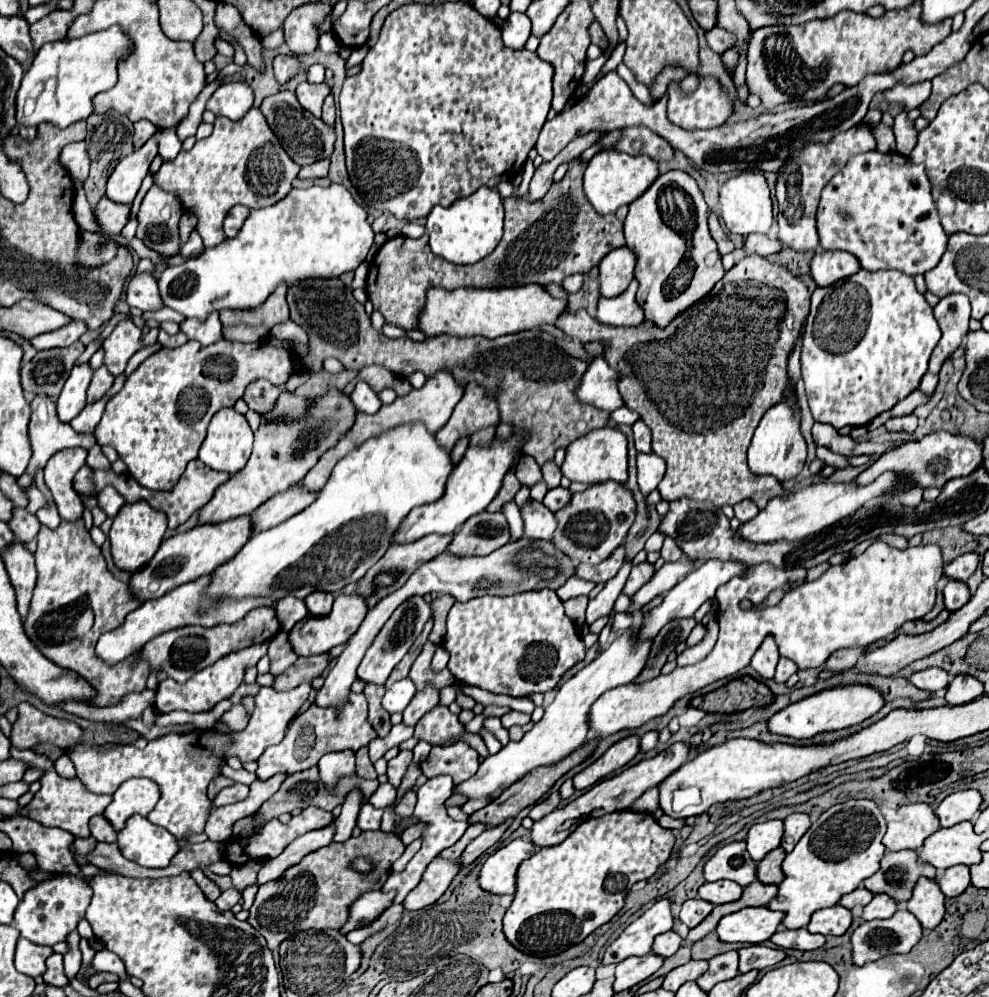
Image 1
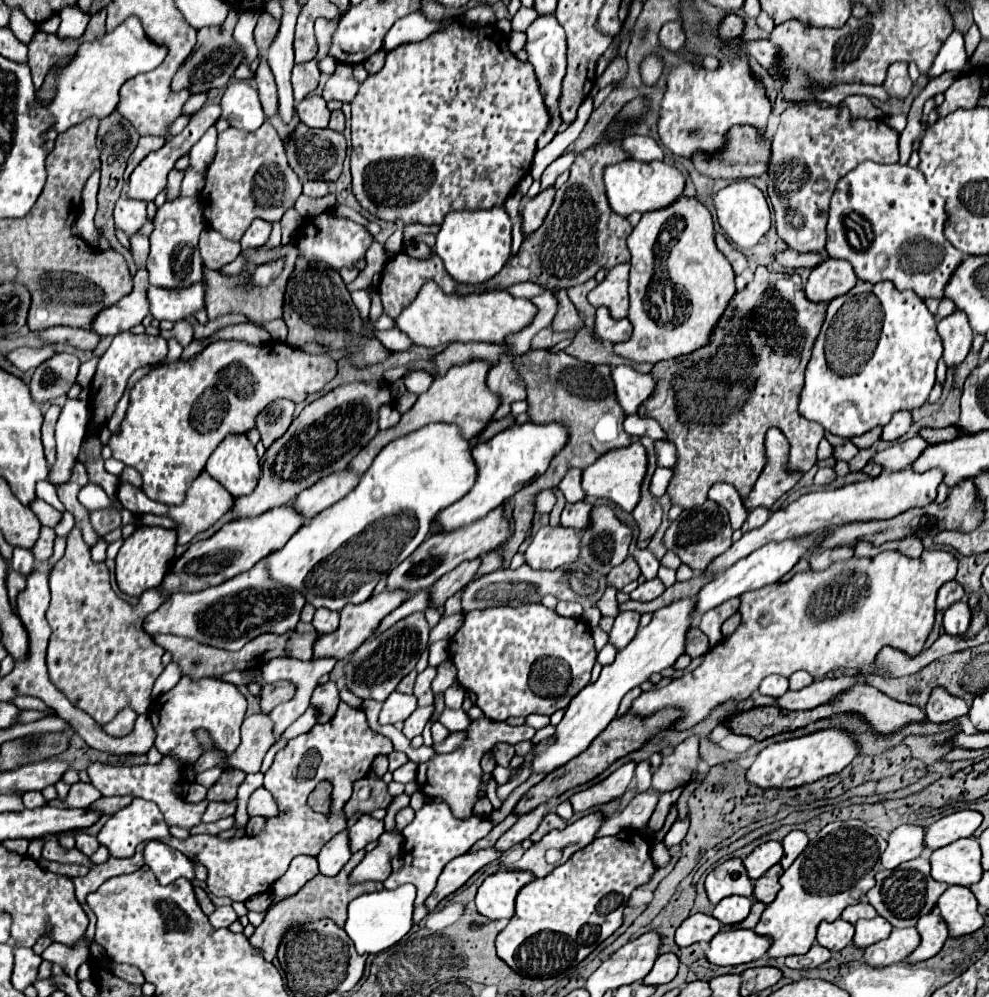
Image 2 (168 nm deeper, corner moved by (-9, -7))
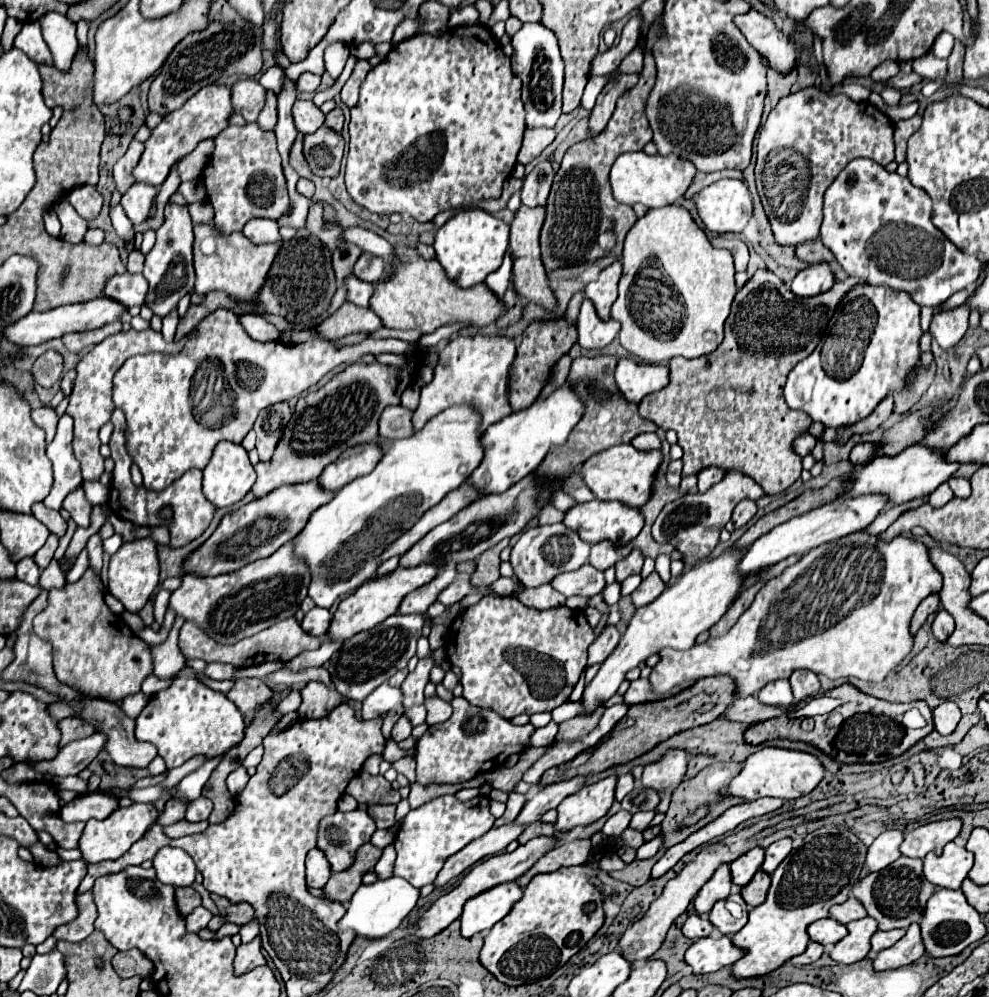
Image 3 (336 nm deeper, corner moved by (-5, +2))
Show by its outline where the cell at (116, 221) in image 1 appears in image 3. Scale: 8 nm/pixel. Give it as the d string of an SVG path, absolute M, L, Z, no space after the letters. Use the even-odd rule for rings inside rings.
M136 183L130 187L130 191L126 195L122 195L120 205L126 211L126 217L138 225L142 221L146 221L150 217L150 209L152 209L152 201L158 195L158 189L146 183Z

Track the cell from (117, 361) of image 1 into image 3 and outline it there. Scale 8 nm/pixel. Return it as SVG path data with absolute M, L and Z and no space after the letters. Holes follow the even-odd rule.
M146 329L146 331L120 331L112 337L106 337L106 341L98 343L92 351L88 351L80 363L76 365L76 379L74 379L74 387L70 393L70 403L66 407L66 413L74 419L74 455L82 465L82 477L84 481L98 481L100 475L104 473L104 457L100 455L100 439L98 439L98 431L104 423L110 421L110 415L114 411L114 403L112 403L112 377L114 373L120 369L120 365L132 357L132 355L140 355L140 353L178 353L178 349L182 349L182 343L186 343L188 335L178 341L178 343L166 343L162 339L160 333Z

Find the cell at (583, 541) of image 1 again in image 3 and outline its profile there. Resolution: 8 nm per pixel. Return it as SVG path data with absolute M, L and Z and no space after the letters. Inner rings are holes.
M608 541L606 543L598 543L598 545L592 545L592 553L590 553L590 565L592 567L596 567L598 571L606 571L616 561L618 561L616 549Z

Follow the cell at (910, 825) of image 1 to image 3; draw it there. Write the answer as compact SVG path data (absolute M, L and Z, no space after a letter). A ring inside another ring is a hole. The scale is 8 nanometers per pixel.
M886 829L882 835L878 835L874 839L874 843L868 847L866 867L870 871L882 871L890 863L894 863L900 857L898 845L902 843L902 837L904 837L904 833L896 831L896 829Z

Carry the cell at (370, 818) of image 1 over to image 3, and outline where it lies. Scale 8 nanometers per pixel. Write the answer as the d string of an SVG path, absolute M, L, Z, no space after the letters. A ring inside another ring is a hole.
M336 811L318 825L316 847L326 855L330 871L338 873L352 865L356 851L370 841L376 825L366 811Z

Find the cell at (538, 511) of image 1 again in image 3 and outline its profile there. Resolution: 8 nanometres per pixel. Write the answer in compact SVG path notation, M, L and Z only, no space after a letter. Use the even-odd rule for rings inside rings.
M556 523L556 525L544 525L544 527L538 525L524 531L518 543L512 547L510 563L520 583L524 587L536 589L540 585L552 583L552 579L560 573L580 569L584 563L588 563L588 555L590 555L590 545L586 545L586 541L582 541L578 533L568 529L564 523Z

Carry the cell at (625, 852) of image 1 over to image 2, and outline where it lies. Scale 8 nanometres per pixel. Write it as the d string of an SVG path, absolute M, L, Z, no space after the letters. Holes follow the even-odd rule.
M622 830L616 836L596 838L548 876L534 878L518 892L516 914L496 938L498 956L530 978L556 976L582 962L622 926L630 894L650 882L656 872L650 850L652 842L644 832Z

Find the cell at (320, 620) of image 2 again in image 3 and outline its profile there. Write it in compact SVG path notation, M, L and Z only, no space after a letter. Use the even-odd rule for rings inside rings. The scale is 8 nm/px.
M314 607L310 613L306 613L306 617L302 621L302 629L310 635L322 637L322 635L326 635L326 631L330 627L330 621L332 621L332 615L330 615L328 609Z

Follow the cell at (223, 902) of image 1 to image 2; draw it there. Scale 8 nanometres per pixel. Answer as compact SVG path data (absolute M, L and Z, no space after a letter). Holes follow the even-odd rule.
M220 906L220 908L216 908L214 914L210 914L210 924L214 928L222 928L222 926L228 928L236 918L238 916L236 916L236 912L234 912L232 906Z

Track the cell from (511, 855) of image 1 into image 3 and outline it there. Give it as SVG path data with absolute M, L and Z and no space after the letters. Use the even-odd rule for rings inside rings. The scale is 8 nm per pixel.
M514 881L498 885L488 893L480 893L478 897L474 897L474 901L468 901L466 909L462 911L460 935L470 939L476 933L488 931L512 911L514 903L520 901L520 897L522 889Z

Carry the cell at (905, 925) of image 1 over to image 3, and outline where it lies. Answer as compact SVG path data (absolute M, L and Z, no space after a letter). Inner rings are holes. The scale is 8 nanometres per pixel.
M894 929L894 931L876 931L874 933L874 937L872 937L872 949L870 949L870 957L874 957L878 951L882 951L882 949L888 949L888 947L892 947L898 939L902 939L904 937L904 929L900 931L900 929Z

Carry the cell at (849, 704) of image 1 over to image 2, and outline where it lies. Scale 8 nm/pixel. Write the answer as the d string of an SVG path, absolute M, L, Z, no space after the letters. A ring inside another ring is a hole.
M826 728L826 730L812 732L808 736L790 738L790 740L782 740L782 742L774 742L766 746L758 754L754 764L748 768L746 778L750 784L756 784L764 790L810 784L822 776L840 772L846 764L854 760L854 756L858 756L858 752L860 752L860 744L852 732L844 728Z

